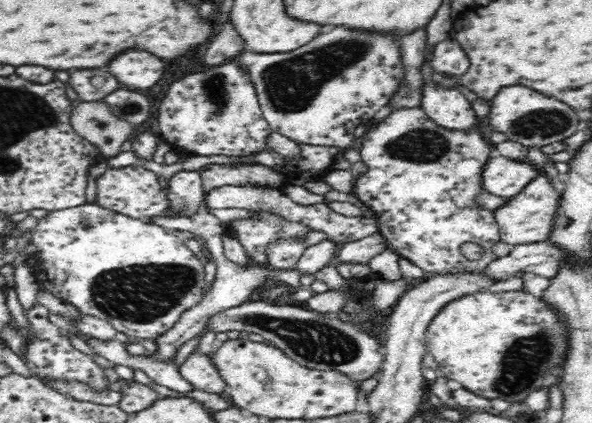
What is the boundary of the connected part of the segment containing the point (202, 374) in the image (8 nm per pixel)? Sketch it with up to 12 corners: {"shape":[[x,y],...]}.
{"shape":[[192,352],[179,372],[192,389],[226,397],[208,355]]}

